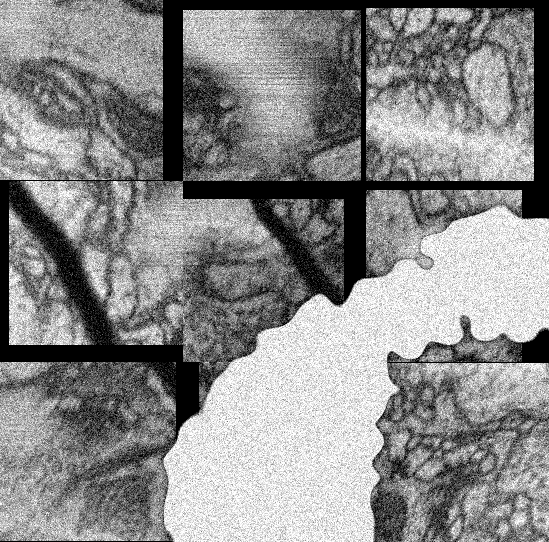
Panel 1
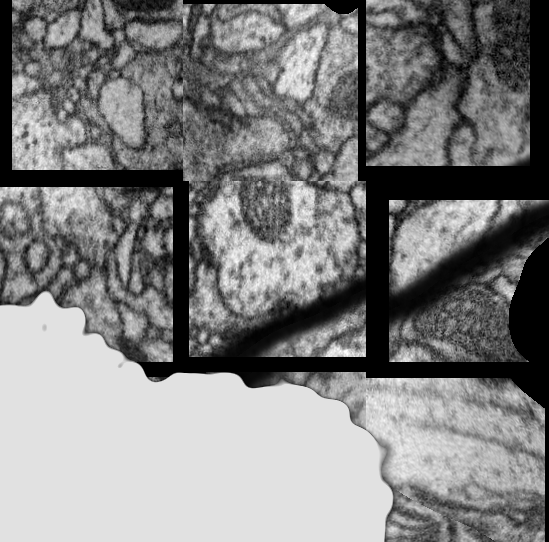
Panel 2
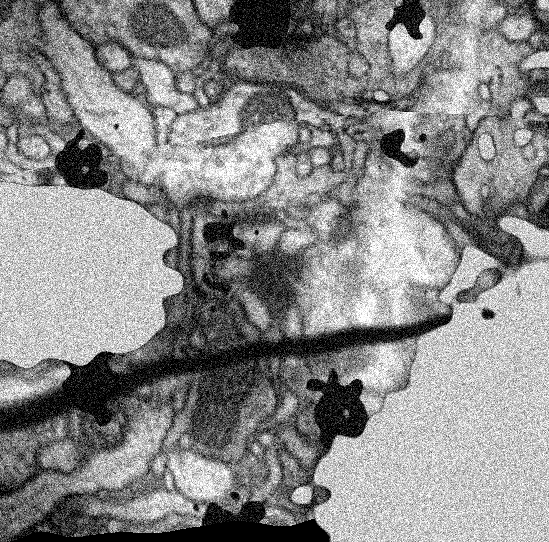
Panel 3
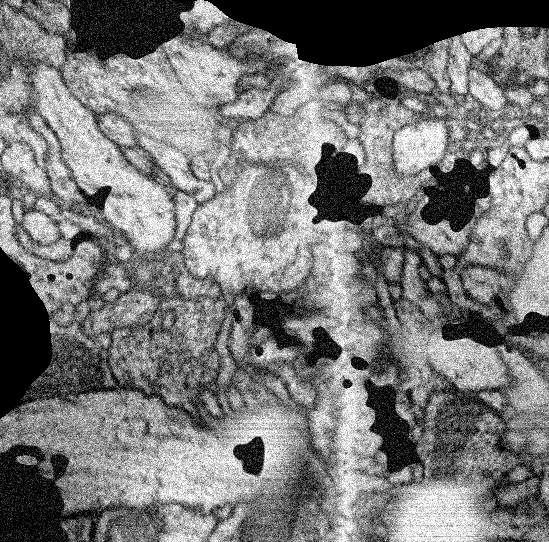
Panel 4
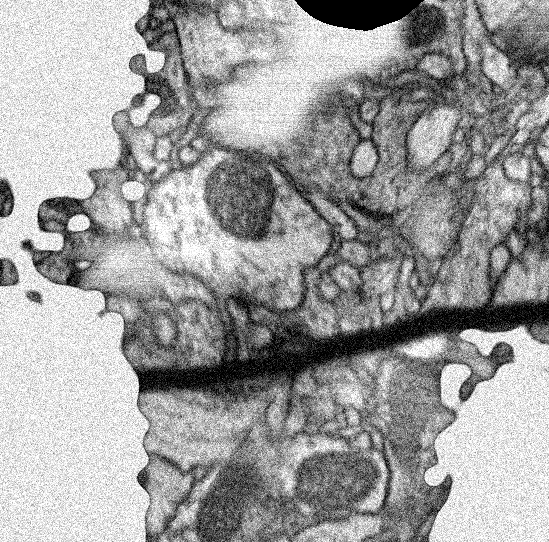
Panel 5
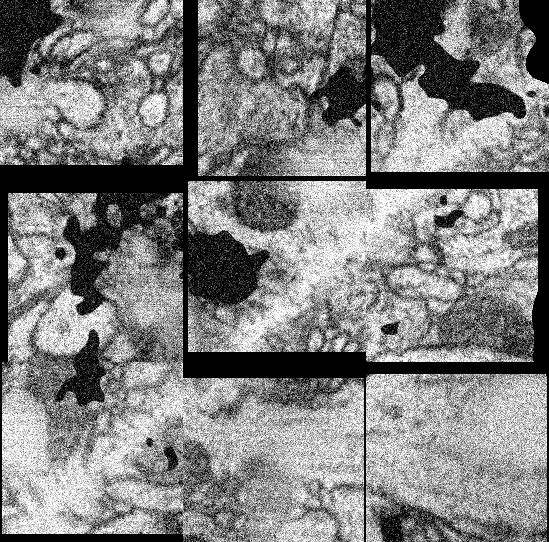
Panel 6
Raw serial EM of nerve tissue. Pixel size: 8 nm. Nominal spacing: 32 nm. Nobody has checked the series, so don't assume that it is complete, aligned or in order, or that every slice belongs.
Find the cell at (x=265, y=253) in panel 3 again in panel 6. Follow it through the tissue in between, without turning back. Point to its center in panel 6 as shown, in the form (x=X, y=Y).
(x=224, y=313)

